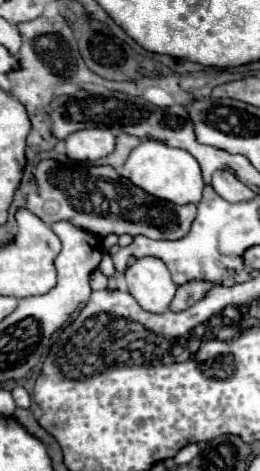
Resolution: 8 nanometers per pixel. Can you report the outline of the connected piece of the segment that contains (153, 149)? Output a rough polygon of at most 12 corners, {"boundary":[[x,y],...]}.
{"boundary":[[144,139],[120,175],[186,205],[202,199],[198,161]]}

